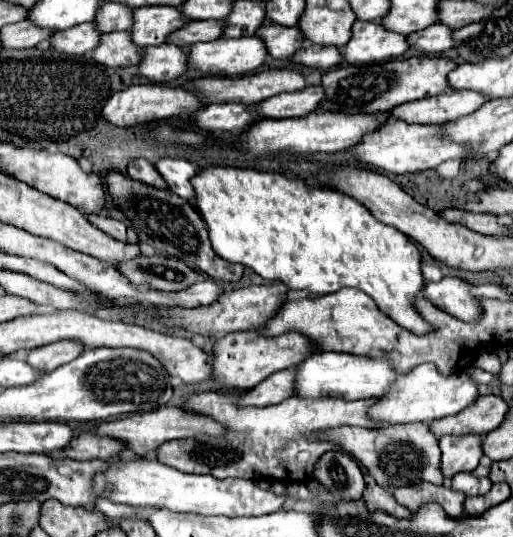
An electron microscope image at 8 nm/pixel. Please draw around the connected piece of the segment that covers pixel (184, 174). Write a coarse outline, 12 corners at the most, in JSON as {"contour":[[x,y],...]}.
{"contour":[[159,160],[155,168],[171,192],[195,202],[191,178],[199,172],[187,160]]}

